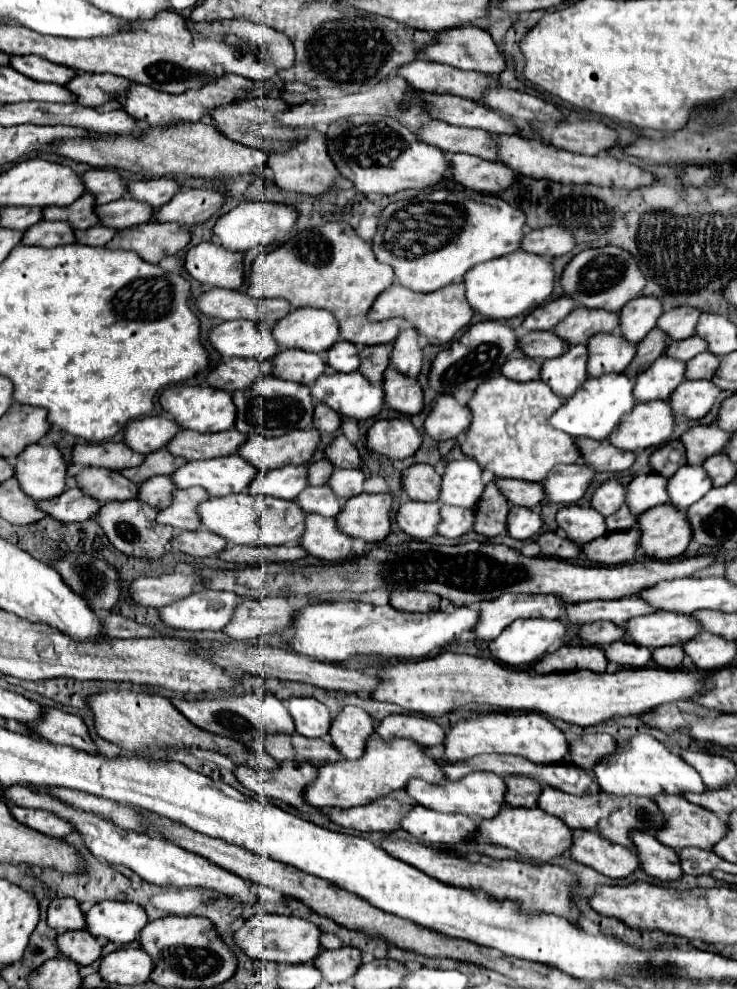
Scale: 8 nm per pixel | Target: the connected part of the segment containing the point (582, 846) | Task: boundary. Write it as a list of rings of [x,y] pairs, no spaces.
[[[575,831],[569,853],[575,861],[593,867],[595,871],[611,879],[625,879],[641,865],[635,851],[609,843],[607,839],[601,839],[601,835],[597,835],[595,831]]]

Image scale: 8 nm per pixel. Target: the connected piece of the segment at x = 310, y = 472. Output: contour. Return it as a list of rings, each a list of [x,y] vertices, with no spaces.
[[[321,459],[321,461],[315,461],[307,467],[307,483],[309,485],[325,485],[329,475],[333,473],[333,465],[327,461],[327,459]]]

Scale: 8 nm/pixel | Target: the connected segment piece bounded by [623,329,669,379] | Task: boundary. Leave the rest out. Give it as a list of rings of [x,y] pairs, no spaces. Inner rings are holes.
[[[657,329],[649,331],[649,335],[645,335],[645,339],[641,339],[637,343],[637,355],[633,357],[633,363],[629,363],[629,367],[623,371],[623,375],[627,375],[629,379],[635,379],[657,357],[663,355],[667,343],[669,343],[669,339],[667,339],[667,335],[663,335],[663,331],[657,331]]]

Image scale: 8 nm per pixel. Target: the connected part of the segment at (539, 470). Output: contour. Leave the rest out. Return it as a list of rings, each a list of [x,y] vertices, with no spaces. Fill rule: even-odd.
[[[497,375],[475,389],[467,407],[471,411],[471,425],[459,447],[467,457],[475,459],[481,469],[493,471],[495,477],[541,483],[555,465],[581,463],[573,437],[547,423],[549,415],[561,407],[561,399],[543,381],[517,383]]]

